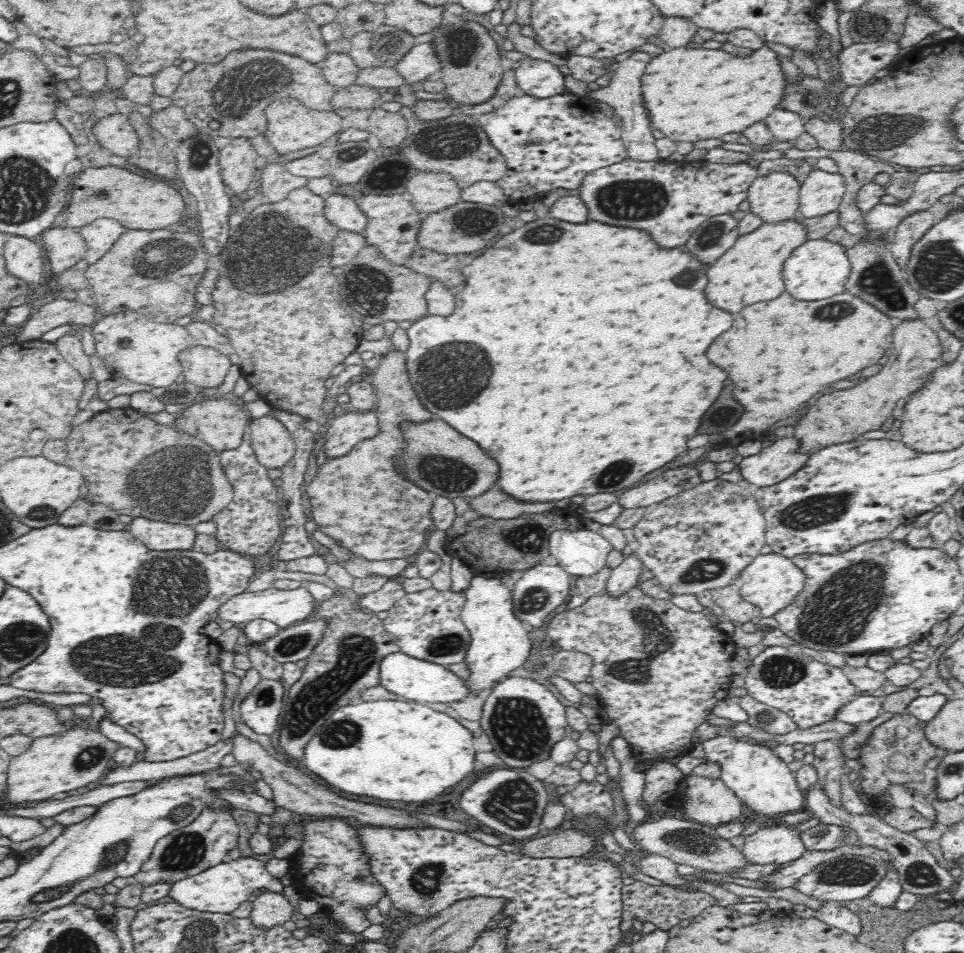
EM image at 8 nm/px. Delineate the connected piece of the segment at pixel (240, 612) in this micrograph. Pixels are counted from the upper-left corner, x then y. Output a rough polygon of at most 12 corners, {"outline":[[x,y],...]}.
{"outline":[[305,585],[246,591],[218,606],[226,625],[256,619],[285,629],[308,618],[314,598]]}

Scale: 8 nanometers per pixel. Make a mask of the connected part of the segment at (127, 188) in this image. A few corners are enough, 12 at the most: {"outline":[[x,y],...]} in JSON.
{"outline":[[116,166],[72,180],[63,225],[104,216],[128,229],[181,222],[183,197],[166,180]]}

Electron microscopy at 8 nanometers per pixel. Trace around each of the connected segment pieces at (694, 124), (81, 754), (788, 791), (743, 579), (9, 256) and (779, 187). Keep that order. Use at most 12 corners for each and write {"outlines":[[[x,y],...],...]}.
{"outlines":[[[674,48],[642,74],[654,128],[719,138],[781,106],[784,71],[752,56]],[[81,728],[11,757],[8,802],[96,783],[120,745]],[[724,734],[702,742],[754,814],[804,809],[795,773],[772,749]],[[758,555],[738,576],[744,601],[770,621],[804,590],[792,559]],[[12,235],[2,248],[6,271],[40,282],[39,242]],[[788,172],[756,177],[749,209],[764,223],[796,220],[800,184]]]}

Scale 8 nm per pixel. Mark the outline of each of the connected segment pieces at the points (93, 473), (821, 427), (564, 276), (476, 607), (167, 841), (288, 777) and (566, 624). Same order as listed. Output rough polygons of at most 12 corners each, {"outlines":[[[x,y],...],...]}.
{"outlines":[[[131,407],[66,466],[118,514],[194,527],[230,504],[219,451]],[[922,319],[894,329],[882,369],[820,396],[794,427],[810,454],[880,430],[943,365]],[[640,230],[488,248],[407,333],[522,502],[629,489],[728,374],[709,266]],[[476,575],[461,617],[462,679],[491,692],[530,656],[531,638],[499,575]],[[227,811],[160,839],[132,877],[146,888],[174,885],[226,862],[238,845]],[[259,742],[231,753],[257,770],[275,804],[314,817],[396,829],[433,827],[402,809],[340,798]],[[638,587],[546,624],[593,658],[601,722],[678,756],[727,697],[736,644]]]}

